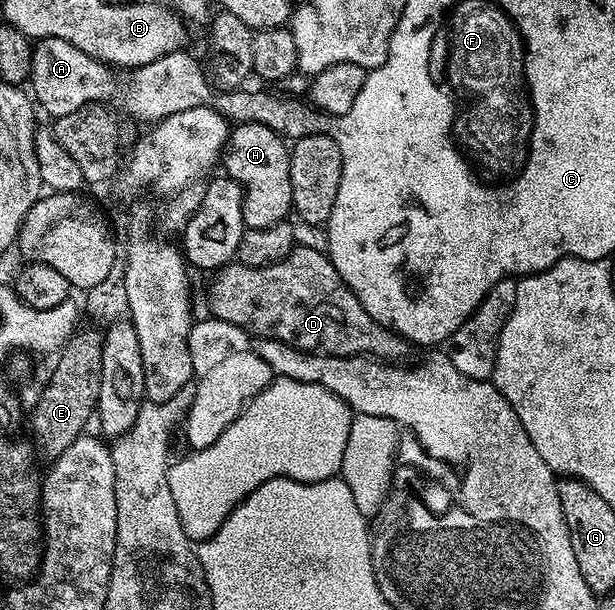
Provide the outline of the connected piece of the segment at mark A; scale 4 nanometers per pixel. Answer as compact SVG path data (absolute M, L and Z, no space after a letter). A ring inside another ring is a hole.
M48 37L47 39L39 39L37 42L33 44L34 52L32 53L32 69L30 70L30 86L32 85L32 95L37 103L37 106L42 110L42 108L50 114L51 118L58 118L60 116L64 116L67 113L74 113L76 109L82 107L84 104L88 104L90 102L100 102L104 105L110 106L115 110L120 111L122 109L124 112L128 113L130 116L140 119L142 121L148 121L147 123L155 123L162 120L166 116L170 116L172 113L180 113L184 112L186 109L190 108L198 108L198 107L213 107L217 112L220 112L221 115L225 116L231 122L235 124L239 123L262 123L268 125L274 132L281 135L283 138L286 138L290 141L296 141L302 136L311 135L311 134L327 134L332 127L331 118L325 112L321 112L317 109L313 109L309 104L303 103L300 101L296 101L294 99L286 99L284 97L278 97L276 95L268 95L264 91L248 91L246 87L239 87L234 90L221 90L218 94L213 89L211 82L209 81L208 75L206 79L206 75L202 72L202 67L197 63L196 60L193 59L192 56L189 55L189 50L183 49L180 51L173 51L172 53L168 53L164 57L160 57L156 61L152 61L151 63L146 63L143 67L135 67L129 73L114 73L118 75L110 75L111 68L107 66L105 63L101 63L99 59L94 59L88 53L84 53L80 49L76 49L76 45L72 45L68 41L64 41L60 37Z

